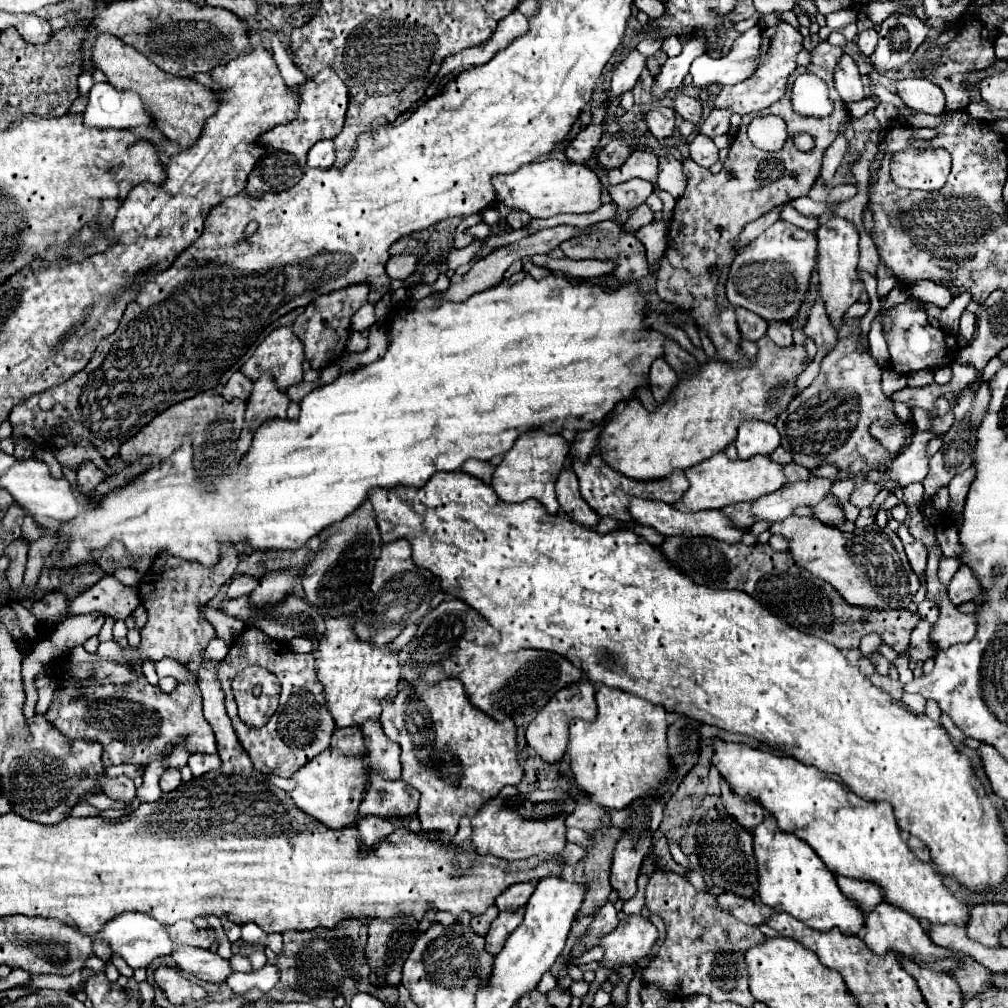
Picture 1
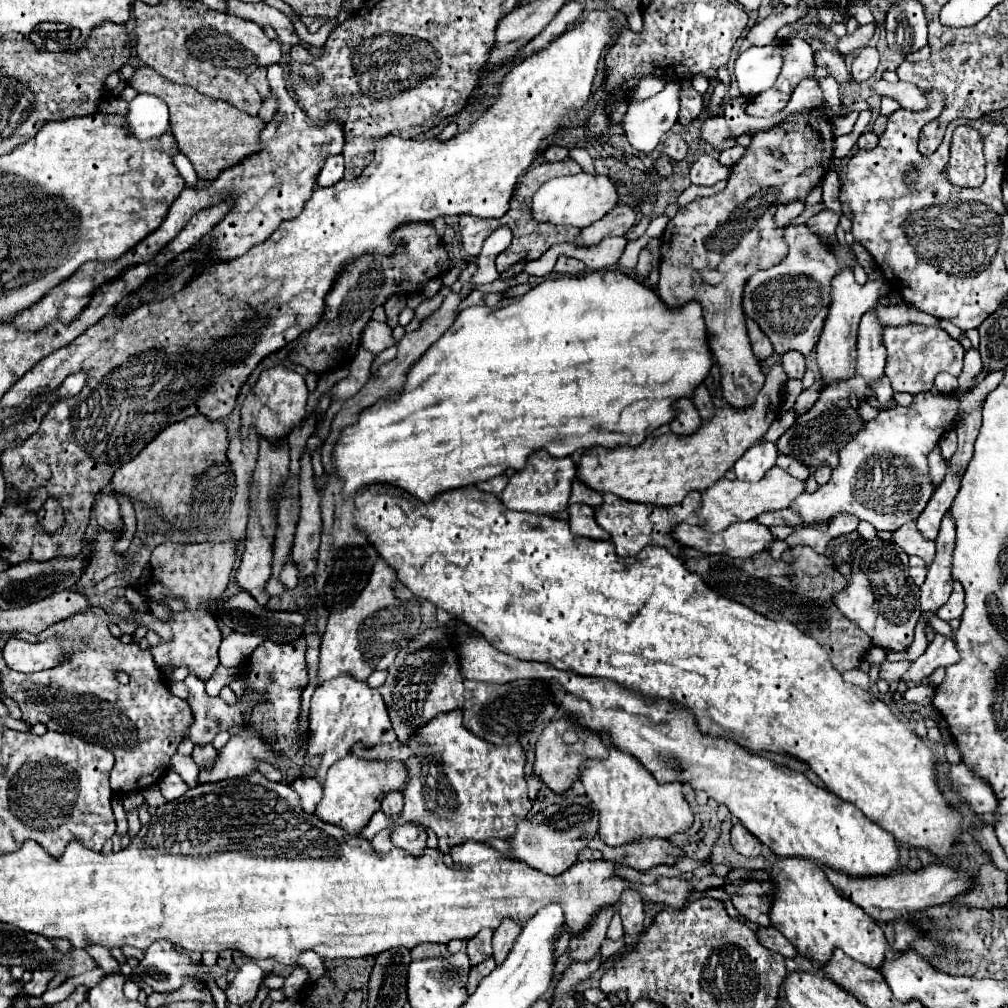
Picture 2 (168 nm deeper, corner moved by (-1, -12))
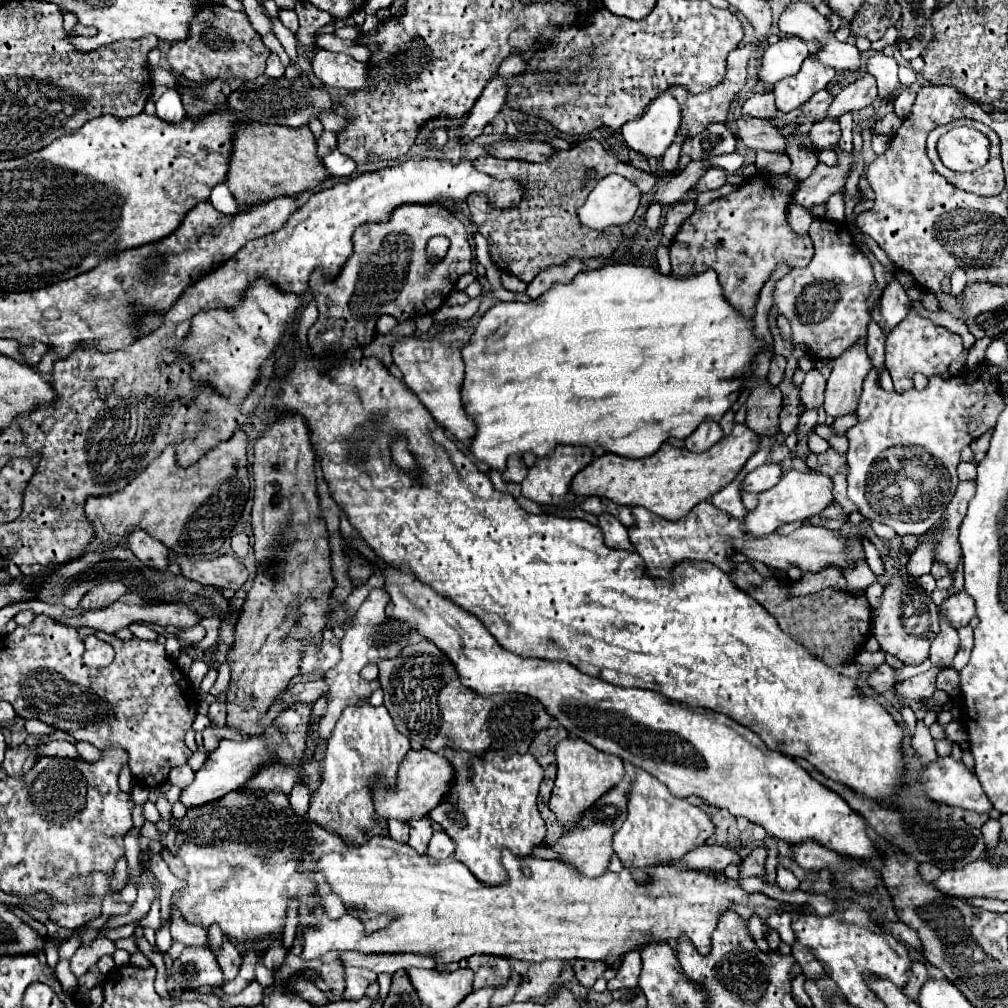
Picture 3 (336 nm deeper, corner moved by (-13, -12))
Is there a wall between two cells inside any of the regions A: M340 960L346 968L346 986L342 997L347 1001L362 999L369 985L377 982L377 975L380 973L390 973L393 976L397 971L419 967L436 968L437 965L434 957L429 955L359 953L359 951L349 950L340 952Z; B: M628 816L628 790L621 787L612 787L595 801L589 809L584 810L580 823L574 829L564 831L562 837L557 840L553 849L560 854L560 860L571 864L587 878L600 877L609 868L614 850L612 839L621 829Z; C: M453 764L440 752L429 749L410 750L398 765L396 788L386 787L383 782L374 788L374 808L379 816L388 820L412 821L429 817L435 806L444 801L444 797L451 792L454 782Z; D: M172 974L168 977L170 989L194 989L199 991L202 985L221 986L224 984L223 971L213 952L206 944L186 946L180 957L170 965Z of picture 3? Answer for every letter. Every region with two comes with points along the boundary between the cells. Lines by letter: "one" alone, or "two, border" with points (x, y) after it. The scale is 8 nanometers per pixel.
A: two, border (345, 967), (349, 965), (363, 966), (377, 974)
B: one
C: one
D: one

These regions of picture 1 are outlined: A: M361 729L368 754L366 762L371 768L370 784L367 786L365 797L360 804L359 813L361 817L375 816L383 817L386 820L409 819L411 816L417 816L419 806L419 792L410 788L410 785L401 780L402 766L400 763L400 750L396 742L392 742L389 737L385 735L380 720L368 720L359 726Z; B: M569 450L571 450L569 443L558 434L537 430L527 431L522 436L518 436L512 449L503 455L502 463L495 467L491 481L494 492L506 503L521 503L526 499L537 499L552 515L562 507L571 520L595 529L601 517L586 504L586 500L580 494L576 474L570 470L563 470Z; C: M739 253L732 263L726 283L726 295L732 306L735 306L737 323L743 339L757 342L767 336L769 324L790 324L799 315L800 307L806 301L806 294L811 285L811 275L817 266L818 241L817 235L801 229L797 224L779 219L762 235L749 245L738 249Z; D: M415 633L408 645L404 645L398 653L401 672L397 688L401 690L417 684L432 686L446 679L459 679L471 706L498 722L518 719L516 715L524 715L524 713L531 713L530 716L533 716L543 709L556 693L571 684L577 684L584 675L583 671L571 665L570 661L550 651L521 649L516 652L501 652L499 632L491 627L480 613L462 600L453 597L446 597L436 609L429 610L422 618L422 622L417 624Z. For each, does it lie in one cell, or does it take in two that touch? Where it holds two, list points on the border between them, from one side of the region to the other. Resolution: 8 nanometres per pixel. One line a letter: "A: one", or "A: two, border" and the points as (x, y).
A: two, border (371, 770), (377, 772), (384, 779), (400, 780)
B: two, border (563, 470), (554, 485), (556, 498), (560, 506)
C: two, border (735, 308), (747, 308), (769, 323)
D: one

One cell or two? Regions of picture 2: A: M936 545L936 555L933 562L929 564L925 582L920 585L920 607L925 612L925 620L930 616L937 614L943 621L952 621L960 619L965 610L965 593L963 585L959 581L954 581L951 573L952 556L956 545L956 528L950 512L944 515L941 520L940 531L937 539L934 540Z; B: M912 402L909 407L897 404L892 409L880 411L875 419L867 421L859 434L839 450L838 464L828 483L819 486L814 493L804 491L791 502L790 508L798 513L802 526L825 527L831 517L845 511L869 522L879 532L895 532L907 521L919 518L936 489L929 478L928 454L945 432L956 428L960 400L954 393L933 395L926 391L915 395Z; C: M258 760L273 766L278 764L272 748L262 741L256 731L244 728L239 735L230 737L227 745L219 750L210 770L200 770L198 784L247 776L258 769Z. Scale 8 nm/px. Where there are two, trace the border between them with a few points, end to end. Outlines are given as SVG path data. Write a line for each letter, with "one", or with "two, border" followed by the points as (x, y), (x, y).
A: two, border (954, 581), (948, 598), (936, 610), (936, 613)
B: one
C: one

